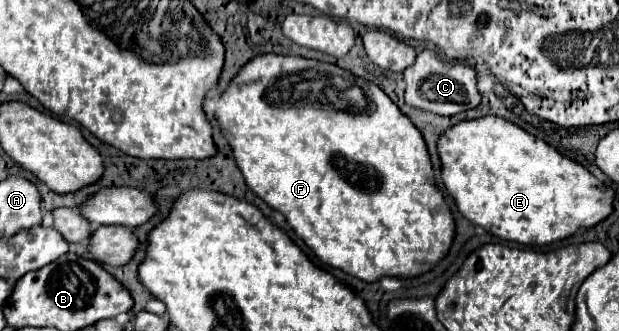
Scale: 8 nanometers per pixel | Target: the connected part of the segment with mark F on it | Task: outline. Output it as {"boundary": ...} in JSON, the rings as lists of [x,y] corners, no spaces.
{"boundary":[[[262,53],[262,55],[254,55],[238,71],[238,75],[230,81],[228,89],[216,99],[216,121],[220,123],[220,131],[224,139],[232,147],[236,165],[240,167],[246,179],[246,185],[258,197],[262,197],[272,209],[280,211],[286,217],[286,221],[296,231],[296,235],[316,253],[316,257],[320,257],[322,263],[332,265],[362,281],[372,283],[384,275],[416,277],[432,269],[432,265],[438,263],[448,251],[452,237],[454,237],[454,219],[452,219],[448,205],[444,203],[444,197],[434,187],[434,173],[432,173],[430,157],[426,151],[426,143],[420,131],[412,125],[412,121],[400,113],[400,109],[392,103],[392,99],[380,87],[332,63],[320,63],[316,59],[306,59],[306,57],[286,57],[286,55],[276,55],[276,53]]]}

